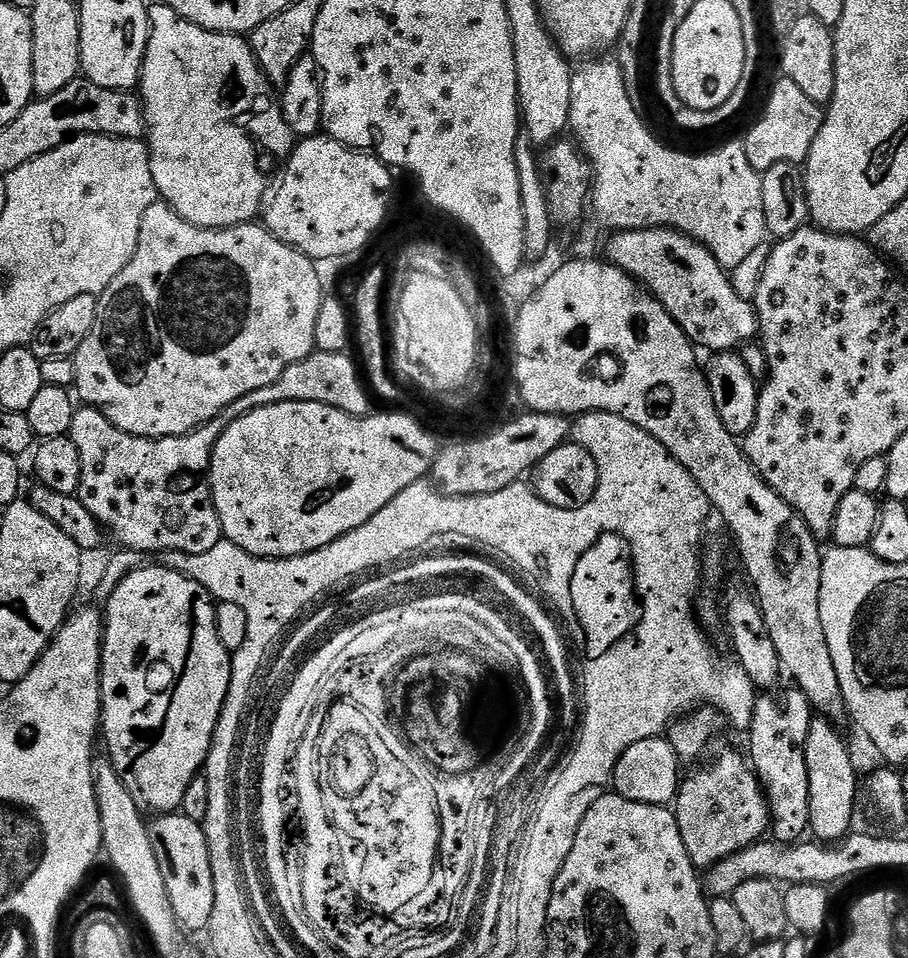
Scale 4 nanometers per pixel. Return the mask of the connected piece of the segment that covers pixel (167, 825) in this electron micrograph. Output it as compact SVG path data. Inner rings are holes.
M174 811L157 815L155 819L149 823L148 833L150 834L150 843L154 845L154 855L158 857L158 870L162 870L162 882L166 882L166 894L170 894L170 906L174 906L174 914L178 918L181 929L188 934L191 934L191 932L203 933L210 922L210 914L214 914L214 873L210 871L210 850L206 846L206 834L204 833L203 824L186 818L179 811Z

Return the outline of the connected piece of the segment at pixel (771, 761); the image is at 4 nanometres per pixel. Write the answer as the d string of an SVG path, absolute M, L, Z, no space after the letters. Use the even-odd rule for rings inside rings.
M789 686L785 692L780 691L757 695L754 718L747 730L746 752L752 771L768 797L771 835L787 846L809 831L810 778L806 774L806 738L810 734L814 709L801 688Z

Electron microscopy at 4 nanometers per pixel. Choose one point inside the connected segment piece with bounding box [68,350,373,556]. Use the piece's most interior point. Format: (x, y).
(154, 495)

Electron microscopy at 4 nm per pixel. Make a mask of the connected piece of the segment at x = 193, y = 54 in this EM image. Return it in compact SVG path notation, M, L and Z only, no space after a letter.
M158 2L149 3L148 45L140 67L138 95L140 103L144 105L144 126L150 154L150 174L154 174L157 197L163 203L170 205L179 216L186 218L186 222L199 228L233 228L239 224L253 223L261 215L262 205L270 188L270 180L268 184L268 180L264 176L271 174L272 167L276 164L276 156L287 158L292 155L294 137L290 126L284 120L284 112L280 109L280 101L274 91L274 86L266 78L266 74L260 69L260 64L256 60L256 55L252 53L251 43L240 34L211 32L196 24L191 24L189 20L182 18L174 10L170 10L170 6L162 6Z

